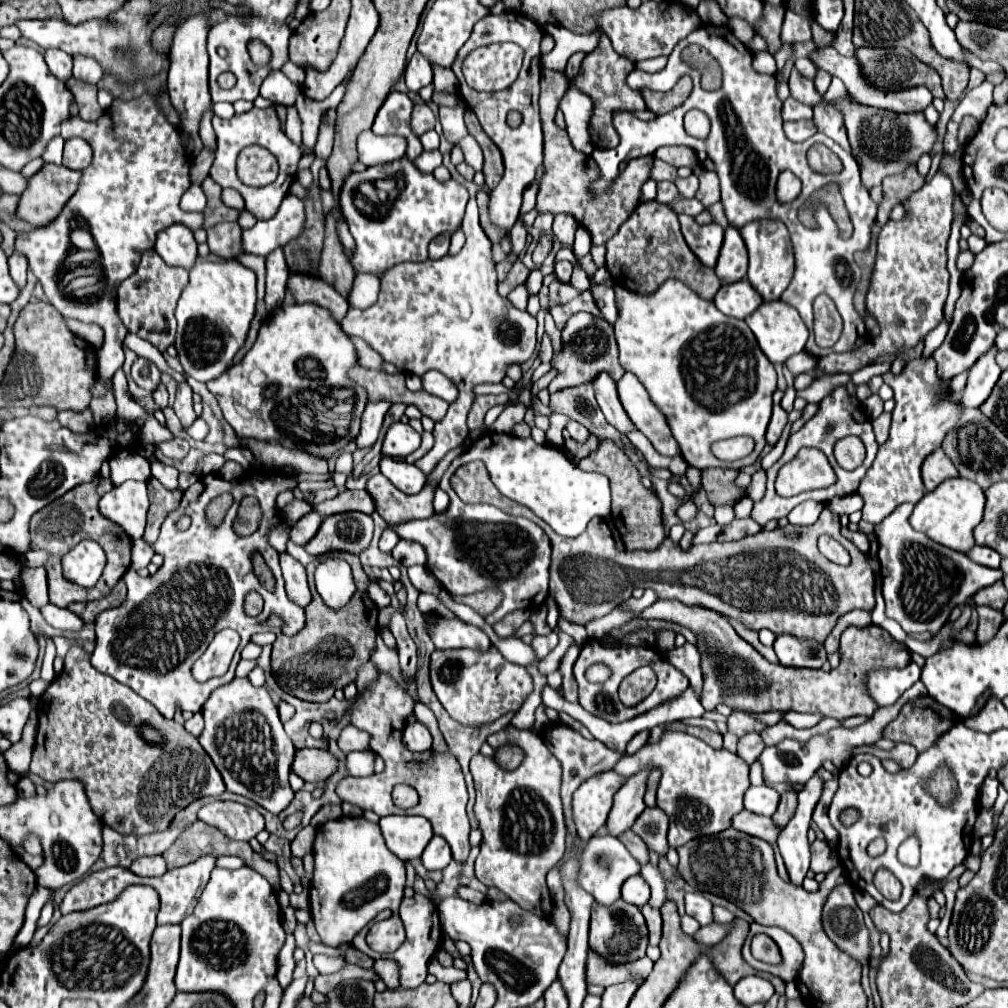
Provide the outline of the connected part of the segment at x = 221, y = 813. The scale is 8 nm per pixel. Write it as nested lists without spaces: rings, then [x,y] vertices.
[[[215,801],[205,805],[199,811],[199,819],[217,827],[223,835],[235,841],[249,841],[265,829],[263,815],[257,809],[233,801]]]

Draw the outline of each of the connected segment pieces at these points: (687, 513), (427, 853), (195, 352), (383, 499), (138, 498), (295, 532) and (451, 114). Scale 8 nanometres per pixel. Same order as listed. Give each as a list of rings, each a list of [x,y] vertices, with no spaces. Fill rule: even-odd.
[[[691,499],[683,503],[677,510],[677,514],[681,520],[691,520],[697,513],[698,509]]]
[[[435,835],[435,837],[429,841],[429,845],[425,847],[425,851],[423,851],[423,855],[421,855],[421,861],[423,861],[423,865],[425,865],[427,871],[437,871],[437,869],[443,871],[443,869],[451,863],[449,843],[447,843],[443,837]]]
[[[217,255],[197,257],[175,313],[179,323],[175,349],[187,377],[207,383],[227,371],[235,353],[243,347],[255,315],[255,283],[255,273],[235,259],[229,261]]]
[[[379,473],[367,481],[367,489],[369,489],[371,497],[375,499],[377,513],[389,525],[407,523],[413,519],[427,519],[435,513],[433,505],[431,505],[435,487],[425,487],[417,495],[405,495],[389,479],[385,479]]]
[[[125,481],[103,495],[99,502],[101,515],[121,525],[133,539],[143,537],[145,515],[149,509],[147,485],[143,481]]]
[[[311,511],[305,517],[301,517],[293,527],[291,527],[291,541],[297,545],[307,545],[311,537],[315,537],[317,529],[321,527],[321,515]]]
[[[439,107],[439,121],[443,125],[443,135],[451,145],[457,145],[467,135],[467,127],[463,123],[463,107]]]

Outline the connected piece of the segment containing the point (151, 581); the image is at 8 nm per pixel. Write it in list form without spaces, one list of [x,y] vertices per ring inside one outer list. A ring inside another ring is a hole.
[[[265,467],[249,469],[237,483],[225,481],[217,473],[209,473],[201,477],[199,483],[189,487],[183,493],[185,497],[181,507],[167,515],[159,539],[151,543],[155,553],[163,555],[163,565],[159,567],[159,571],[155,575],[149,575],[147,579],[125,573],[123,579],[129,587],[125,603],[121,607],[107,609],[95,617],[97,645],[91,655],[91,665],[97,671],[107,673],[119,683],[131,687],[143,699],[153,703],[161,715],[173,719],[177,711],[199,711],[213,689],[229,683],[235,677],[241,649],[251,641],[255,633],[265,631],[263,621],[267,621],[269,615],[279,615],[283,619],[283,627],[273,629],[273,633],[299,633],[305,627],[305,611],[289,601],[283,587],[279,553],[269,545],[267,539],[269,529],[277,527],[283,521],[281,511],[275,503],[277,495],[295,487],[297,481],[293,479],[293,475],[271,471]],[[223,493],[229,493],[233,497],[233,505],[227,509],[221,525],[211,525],[205,517],[205,509],[213,499]],[[247,495],[255,495],[259,499],[263,521],[253,535],[241,537],[233,531],[233,521],[237,517],[241,499]],[[181,515],[187,515],[191,519],[191,527],[187,531],[177,531],[175,527]],[[253,551],[259,551],[265,557],[265,563],[275,577],[273,593],[267,591],[253,573]],[[251,591],[257,591],[265,599],[265,609],[257,617],[247,617],[243,609],[243,601]],[[227,627],[233,627],[241,635],[239,651],[235,653],[227,675],[205,683],[195,681],[191,673],[193,663],[203,655],[215,633]]]

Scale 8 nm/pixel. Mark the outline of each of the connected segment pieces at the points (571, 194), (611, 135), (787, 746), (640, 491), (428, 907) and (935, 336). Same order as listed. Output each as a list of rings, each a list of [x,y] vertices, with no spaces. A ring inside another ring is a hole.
[[[543,69],[540,80],[539,107],[541,123],[543,123],[543,135],[545,135],[545,173],[539,181],[539,193],[537,193],[537,209],[549,211],[553,215],[557,213],[569,213],[573,215],[589,233],[593,239],[593,245],[605,245],[607,239],[611,239],[619,225],[629,219],[633,209],[639,205],[641,199],[641,185],[649,179],[651,171],[651,157],[641,157],[629,161],[629,165],[617,175],[617,181],[609,187],[603,195],[593,195],[591,185],[599,177],[599,167],[593,161],[593,157],[587,157],[573,149],[567,131],[559,129],[555,125],[555,113],[559,107],[559,101],[567,89],[569,79],[565,73]]]
[[[601,35],[601,41],[599,41],[599,47],[589,53],[585,59],[583,59],[583,65],[581,65],[581,71],[579,75],[575,77],[575,85],[585,91],[587,95],[591,95],[593,99],[593,117],[591,117],[591,139],[593,139],[593,145],[599,147],[599,149],[613,148],[619,143],[619,136],[613,126],[610,126],[611,115],[615,109],[627,109],[627,111],[637,111],[637,109],[646,109],[646,105],[643,105],[643,97],[641,93],[629,89],[629,85],[625,83],[625,77],[629,75],[629,71],[633,69],[635,65],[615,53],[615,49],[611,47],[611,41],[607,35]]]
[[[918,680],[911,688],[909,688],[905,693],[899,698],[899,700],[890,707],[881,707],[875,711],[875,715],[855,727],[855,729],[845,729],[845,727],[835,727],[823,735],[815,735],[813,741],[809,741],[809,745],[799,745],[799,741],[781,741],[781,745],[773,745],[773,747],[767,747],[761,755],[759,755],[759,761],[763,765],[763,773],[765,773],[765,783],[767,785],[775,785],[775,783],[787,783],[787,785],[797,785],[797,783],[805,783],[821,765],[823,761],[831,761],[835,767],[843,769],[845,763],[853,757],[853,749],[855,747],[861,747],[861,745],[873,745],[875,741],[881,739],[881,733],[885,729],[885,725],[889,721],[893,721],[899,713],[899,709],[903,707],[907,701],[919,697],[921,695],[927,695],[927,689]]]
[[[601,441],[597,451],[593,451],[589,457],[581,459],[581,469],[603,473],[611,481],[611,497],[613,497],[611,519],[613,519],[617,531],[621,533],[625,549],[629,549],[629,551],[657,549],[661,545],[661,541],[665,539],[665,529],[663,529],[663,521],[661,521],[661,501],[657,499],[657,495],[651,489],[643,487],[641,475],[631,465],[625,451],[619,445],[615,445],[613,441]]]
[[[415,893],[411,899],[405,897],[405,899],[401,901],[399,917],[401,917],[401,921],[403,921],[403,925],[405,925],[407,939],[405,939],[405,943],[403,943],[395,953],[391,953],[391,955],[379,955],[379,953],[375,953],[375,951],[371,951],[371,949],[367,947],[367,943],[365,943],[365,935],[367,935],[367,929],[369,929],[369,927],[365,927],[365,929],[361,929],[361,931],[357,933],[357,937],[353,939],[353,947],[357,947],[359,951],[367,953],[367,955],[373,957],[373,959],[381,959],[381,957],[383,957],[383,959],[393,959],[393,961],[397,961],[401,987],[403,987],[403,989],[415,989],[417,985],[421,985],[421,983],[425,981],[425,977],[427,977],[427,963],[429,963],[429,959],[433,957],[433,953],[439,949],[439,945],[441,945],[439,915],[437,915],[437,907],[433,905],[433,901],[431,901],[429,897],[425,897],[425,895],[421,895],[421,893]]]
[[[943,321],[937,329],[933,329],[933,331],[925,337],[925,347],[923,347],[923,355],[921,355],[921,357],[925,357],[925,359],[931,357],[933,351],[943,343],[945,335],[947,335],[947,323]]]

